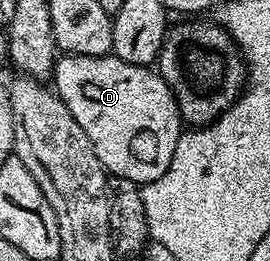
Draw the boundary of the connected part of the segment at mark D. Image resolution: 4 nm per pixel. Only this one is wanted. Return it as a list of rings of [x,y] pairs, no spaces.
[[[68,54],[55,61],[52,86],[80,128],[84,128],[107,175],[145,184],[160,180],[160,176],[168,172],[168,164],[172,164],[172,152],[176,152],[176,144],[184,132],[184,123],[174,93],[157,69],[128,64],[113,56],[101,58]]]

